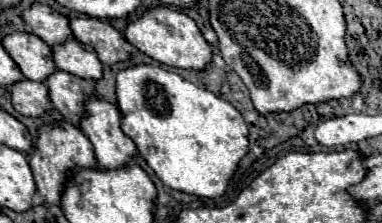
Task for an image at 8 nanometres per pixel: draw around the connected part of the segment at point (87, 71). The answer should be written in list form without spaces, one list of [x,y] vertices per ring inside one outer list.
[[[75,38],[53,46],[51,56],[59,70],[75,74],[79,78],[99,80],[103,74],[103,64],[99,62],[95,50],[91,46],[77,42]]]

